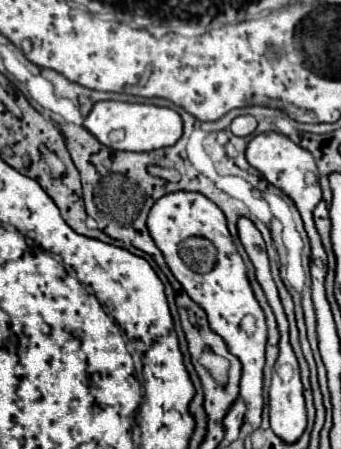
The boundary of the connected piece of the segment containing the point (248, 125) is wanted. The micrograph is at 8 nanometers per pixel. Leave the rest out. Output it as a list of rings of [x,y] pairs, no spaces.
[[[240,115],[240,117],[236,117],[234,121],[232,121],[232,125],[230,125],[230,131],[234,133],[234,135],[238,135],[238,137],[246,137],[246,135],[250,135],[254,129],[256,129],[256,119],[252,117],[252,115]]]

